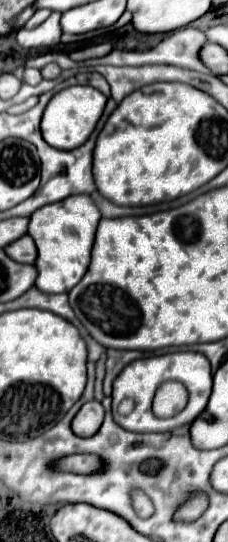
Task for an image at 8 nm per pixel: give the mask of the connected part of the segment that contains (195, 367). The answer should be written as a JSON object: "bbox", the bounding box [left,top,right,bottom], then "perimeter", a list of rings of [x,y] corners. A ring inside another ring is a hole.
{"bbox":[113,352,211,432],"perimeter":[[[171,352],[171,354],[163,354],[163,356],[151,356],[151,358],[143,358],[143,360],[135,360],[131,364],[127,364],[123,368],[123,372],[113,380],[113,420],[129,430],[129,432],[171,432],[183,424],[193,422],[207,406],[211,394],[211,366],[209,360],[199,354],[199,352]],[[163,382],[181,382],[187,392],[189,392],[189,402],[187,406],[171,416],[171,418],[157,418],[151,410],[151,402],[155,396],[155,390],[163,384]],[[131,400],[133,408],[127,412],[123,410],[123,402]]]}

